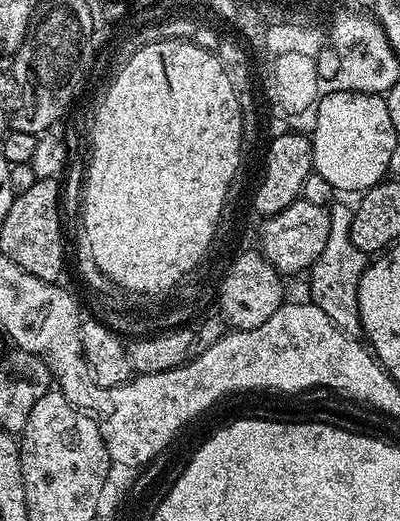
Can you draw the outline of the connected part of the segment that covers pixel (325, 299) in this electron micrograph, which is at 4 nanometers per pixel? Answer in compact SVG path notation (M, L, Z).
M336 200L328 209L330 211L328 243L309 271L311 294L309 297L315 306L321 308L321 311L333 320L338 329L352 336L361 331L359 280L367 268L368 256L354 246L351 240L354 208L350 204L348 206L341 200Z

